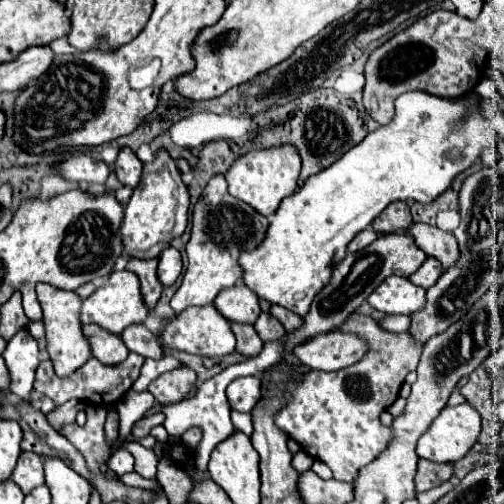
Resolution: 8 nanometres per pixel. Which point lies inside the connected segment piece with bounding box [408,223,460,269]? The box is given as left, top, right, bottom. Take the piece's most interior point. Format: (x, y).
(436, 243)

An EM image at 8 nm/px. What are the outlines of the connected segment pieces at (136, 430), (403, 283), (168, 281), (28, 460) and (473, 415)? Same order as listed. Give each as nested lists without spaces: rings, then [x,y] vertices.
[[[156,413],[156,415],[150,415],[150,417],[146,417],[146,419],[140,419],[140,421],[132,427],[132,435],[134,435],[134,437],[146,437],[152,427],[162,425],[162,423],[164,423],[164,413]]]
[[[392,275],[374,289],[368,303],[386,315],[410,315],[424,307],[426,291],[404,277]]]
[[[166,247],[158,259],[158,279],[164,287],[170,287],[182,273],[182,257],[174,247]]]
[[[22,453],[12,473],[12,481],[22,489],[24,495],[28,495],[34,487],[42,485],[44,483],[42,457],[36,453]]]
[[[462,403],[458,407],[444,407],[440,415],[432,421],[428,431],[420,437],[416,445],[416,455],[432,463],[456,463],[472,449],[472,445],[478,441],[478,435],[480,435],[478,411],[474,411],[468,403]]]

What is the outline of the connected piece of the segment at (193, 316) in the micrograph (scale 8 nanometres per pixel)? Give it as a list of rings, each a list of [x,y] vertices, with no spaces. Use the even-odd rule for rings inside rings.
[[[214,305],[208,307],[188,307],[184,313],[176,315],[164,331],[158,335],[158,341],[162,347],[168,347],[172,351],[182,351],[182,353],[192,353],[200,357],[224,357],[234,351],[236,339],[234,333],[230,331],[230,321],[224,319]]]

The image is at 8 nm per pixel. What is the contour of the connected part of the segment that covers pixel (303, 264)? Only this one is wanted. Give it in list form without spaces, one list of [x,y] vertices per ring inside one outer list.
[[[410,91],[396,99],[394,119],[368,133],[360,145],[352,147],[342,159],[328,169],[312,175],[304,187],[286,197],[274,215],[268,217],[270,227],[264,243],[252,251],[240,253],[242,281],[260,299],[304,317],[310,309],[316,293],[330,281],[332,267],[344,259],[348,243],[356,233],[364,231],[390,203],[394,201],[418,201],[432,203],[454,181],[454,177],[480,161],[484,151],[496,151],[496,133],[490,127],[488,117],[482,113],[482,103],[472,103],[470,97],[444,99],[428,95],[424,91]]]

